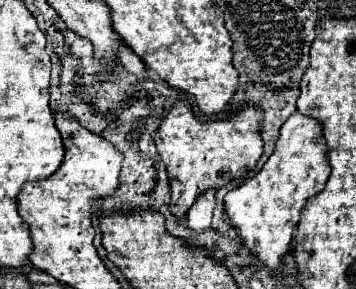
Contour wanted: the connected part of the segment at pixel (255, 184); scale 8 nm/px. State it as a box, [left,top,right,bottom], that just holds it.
[224,112,328,272]

